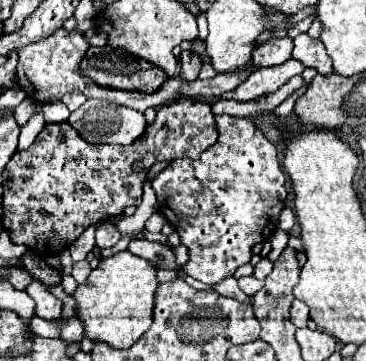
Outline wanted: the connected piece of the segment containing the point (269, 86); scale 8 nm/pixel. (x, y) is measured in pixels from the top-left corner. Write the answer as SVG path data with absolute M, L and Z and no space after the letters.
M289 59L275 67L259 67L251 73L251 77L241 83L241 87L227 91L221 95L221 99L237 99L237 101L249 101L267 93L277 91L281 85L285 85L293 75L303 73L305 65L297 59Z

